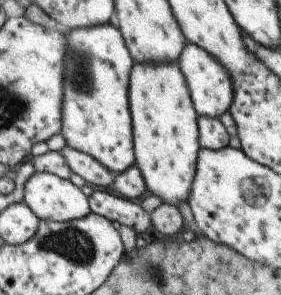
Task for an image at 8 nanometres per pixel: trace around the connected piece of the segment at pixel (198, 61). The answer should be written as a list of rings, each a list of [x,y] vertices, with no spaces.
[[[186,42],[177,61],[198,116],[219,118],[231,106],[234,84],[230,74],[215,57],[212,57],[211,54],[196,44]]]

